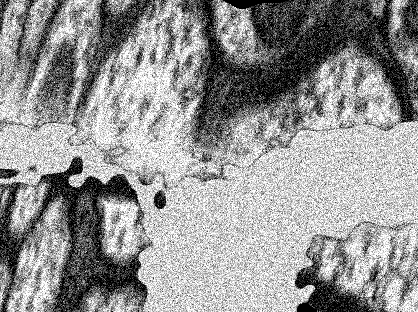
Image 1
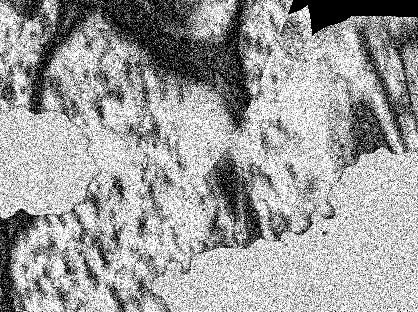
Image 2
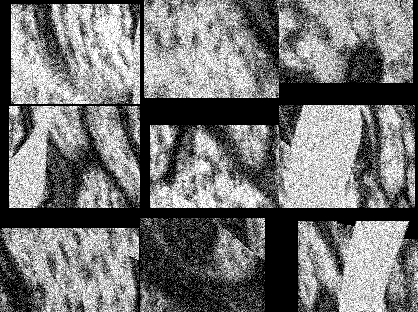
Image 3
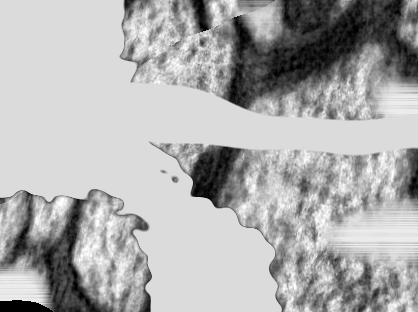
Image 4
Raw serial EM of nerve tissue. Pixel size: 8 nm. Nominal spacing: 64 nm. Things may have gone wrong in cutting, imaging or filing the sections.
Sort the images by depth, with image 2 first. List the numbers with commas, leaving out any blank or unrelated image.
2, 1, 3, 4

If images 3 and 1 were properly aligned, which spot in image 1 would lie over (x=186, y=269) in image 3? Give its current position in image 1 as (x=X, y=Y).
(x=286, y=65)

